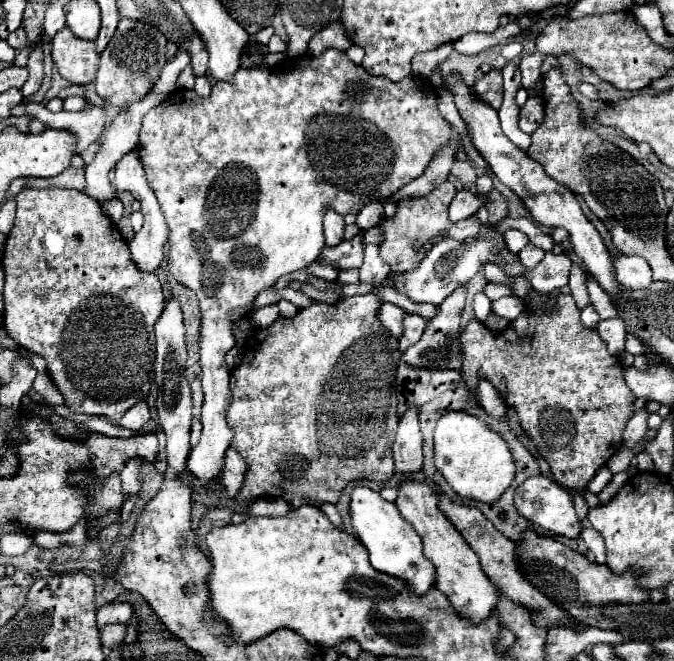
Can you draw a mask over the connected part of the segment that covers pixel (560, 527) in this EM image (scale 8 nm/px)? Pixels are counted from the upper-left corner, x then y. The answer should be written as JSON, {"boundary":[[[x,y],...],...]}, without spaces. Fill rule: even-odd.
{"boundary":[[[533,476],[527,478],[515,494],[515,508],[519,510],[521,516],[525,516],[525,520],[529,520],[533,526],[539,526],[547,532],[553,532],[557,536],[567,536],[567,538],[575,538],[581,532],[581,522],[575,516],[573,510],[573,500],[571,494],[559,486],[553,480],[547,480],[545,476]]]}

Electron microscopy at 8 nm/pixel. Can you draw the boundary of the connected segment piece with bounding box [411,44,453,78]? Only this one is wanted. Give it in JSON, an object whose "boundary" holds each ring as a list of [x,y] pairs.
{"boundary":[[[443,44],[439,48],[435,48],[433,52],[423,52],[423,54],[417,54],[413,58],[413,74],[417,78],[429,78],[431,72],[449,58],[449,54],[453,52],[453,46],[451,44]]]}

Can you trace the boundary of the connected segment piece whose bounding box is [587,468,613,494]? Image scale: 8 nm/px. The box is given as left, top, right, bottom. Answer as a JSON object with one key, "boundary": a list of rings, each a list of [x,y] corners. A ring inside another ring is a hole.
{"boundary":[[[599,468],[599,470],[597,470],[597,474],[591,478],[591,482],[587,484],[587,490],[589,490],[589,492],[599,494],[599,492],[609,484],[611,476],[613,476],[613,474],[609,472],[609,468]]]}

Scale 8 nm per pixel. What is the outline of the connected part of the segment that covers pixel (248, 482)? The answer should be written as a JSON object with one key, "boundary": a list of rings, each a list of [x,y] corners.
{"boundary":[[[375,292],[365,294],[365,296],[343,298],[335,304],[315,302],[313,306],[299,310],[293,318],[279,316],[267,330],[255,330],[249,336],[249,342],[247,342],[245,354],[243,354],[243,362],[239,368],[235,368],[231,372],[233,404],[227,412],[227,424],[235,434],[231,440],[231,448],[235,448],[247,464],[247,478],[245,478],[239,494],[233,496],[233,502],[245,506],[253,498],[271,496],[271,498],[283,498],[291,508],[299,508],[305,500],[311,500],[317,504],[321,504],[321,502],[335,504],[339,500],[341,490],[347,486],[347,482],[357,480],[357,478],[369,478],[375,482],[385,482],[395,474],[391,446],[395,440],[399,416],[397,416],[397,408],[395,408],[397,396],[393,394],[393,390],[395,390],[395,372],[397,372],[397,364],[399,364],[401,354],[397,352],[397,340],[391,334],[387,334],[385,328],[379,328],[381,326],[377,320],[379,306],[381,306],[381,302],[379,302]]]}

